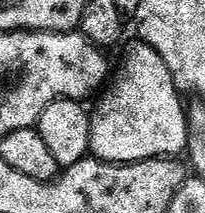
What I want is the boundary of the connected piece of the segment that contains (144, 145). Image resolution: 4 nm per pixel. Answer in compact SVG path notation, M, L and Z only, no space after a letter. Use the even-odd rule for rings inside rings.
M135 42L94 101L90 155L110 164L182 157L187 151L187 112L182 99L161 54L153 46Z

